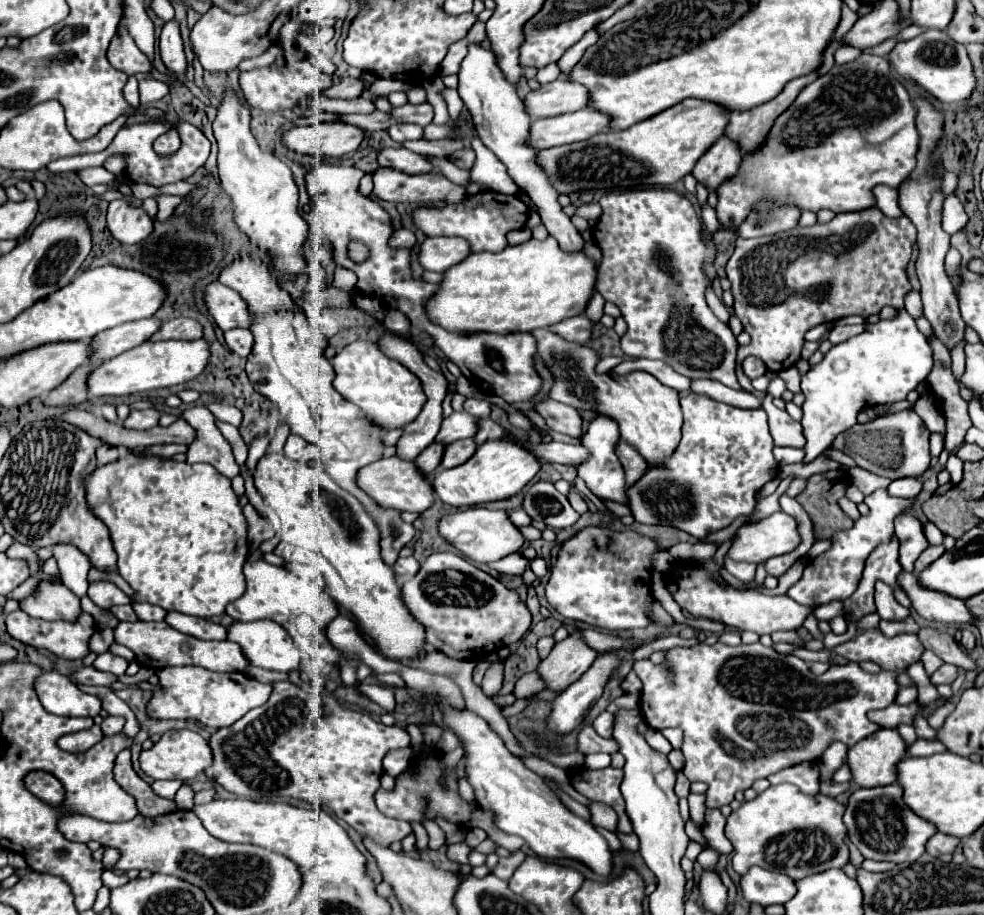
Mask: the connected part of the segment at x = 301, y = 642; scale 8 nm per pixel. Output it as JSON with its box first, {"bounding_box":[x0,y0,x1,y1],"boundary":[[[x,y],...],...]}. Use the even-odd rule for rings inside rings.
{"bounding_box":[226,560,342,664],"boundary":[[[248,560],[244,564],[246,574],[246,592],[242,598],[234,600],[230,606],[226,606],[226,612],[238,620],[238,622],[252,622],[270,618],[286,628],[286,632],[292,636],[294,644],[308,652],[312,658],[322,658],[330,664],[338,664],[342,654],[326,640],[324,628],[326,624],[338,616],[338,608],[334,606],[334,600],[322,590],[306,584],[296,574],[288,572],[284,566],[274,566],[264,560]]]}

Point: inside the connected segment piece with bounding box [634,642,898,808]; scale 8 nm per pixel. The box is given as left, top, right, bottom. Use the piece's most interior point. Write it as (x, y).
(734, 704)

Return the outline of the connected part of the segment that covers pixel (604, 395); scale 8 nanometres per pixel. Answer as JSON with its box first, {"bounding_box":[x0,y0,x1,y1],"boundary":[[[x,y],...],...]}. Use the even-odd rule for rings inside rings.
{"bounding_box":[532,330,682,466],"boundary":[[[534,330],[532,336],[536,338],[538,356],[554,376],[554,386],[550,388],[548,398],[576,410],[590,410],[594,414],[610,416],[620,428],[620,438],[636,446],[646,462],[656,466],[666,462],[680,442],[682,428],[682,410],[676,390],[664,386],[648,372],[598,374],[596,364],[600,362],[600,356],[590,346],[566,342],[550,330]]]}

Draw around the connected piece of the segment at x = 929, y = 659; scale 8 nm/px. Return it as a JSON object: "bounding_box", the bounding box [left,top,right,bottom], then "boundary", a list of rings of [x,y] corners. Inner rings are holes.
{"bounding_box":[922,650,944,676],"boundary":[[[926,650],[926,652],[922,654],[922,662],[924,662],[924,670],[926,670],[928,676],[932,676],[932,674],[944,664],[932,650]]]}

